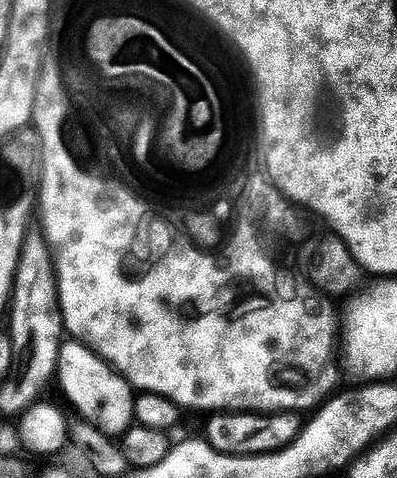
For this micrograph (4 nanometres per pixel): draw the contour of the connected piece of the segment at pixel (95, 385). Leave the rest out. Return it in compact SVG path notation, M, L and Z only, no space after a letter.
M75 340L60 348L58 386L84 422L109 436L123 436L134 425L134 388L113 366L109 366L89 346Z

